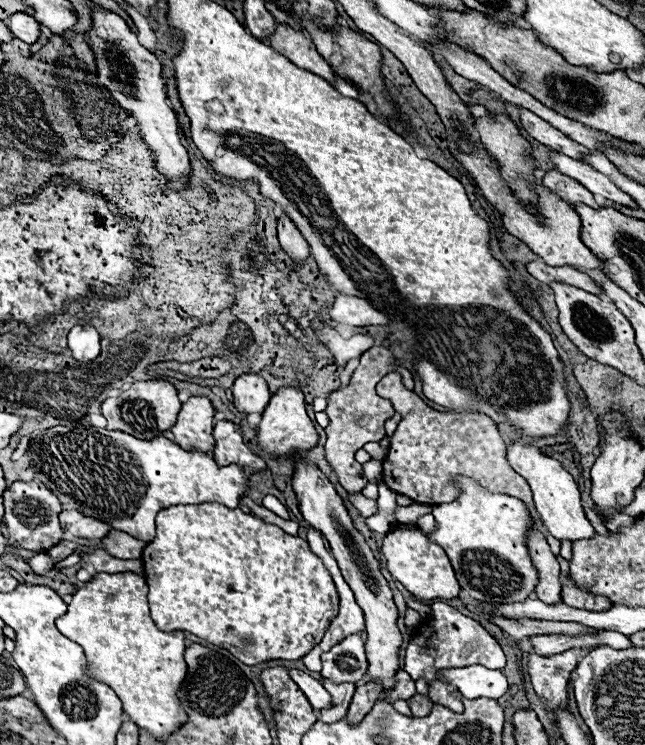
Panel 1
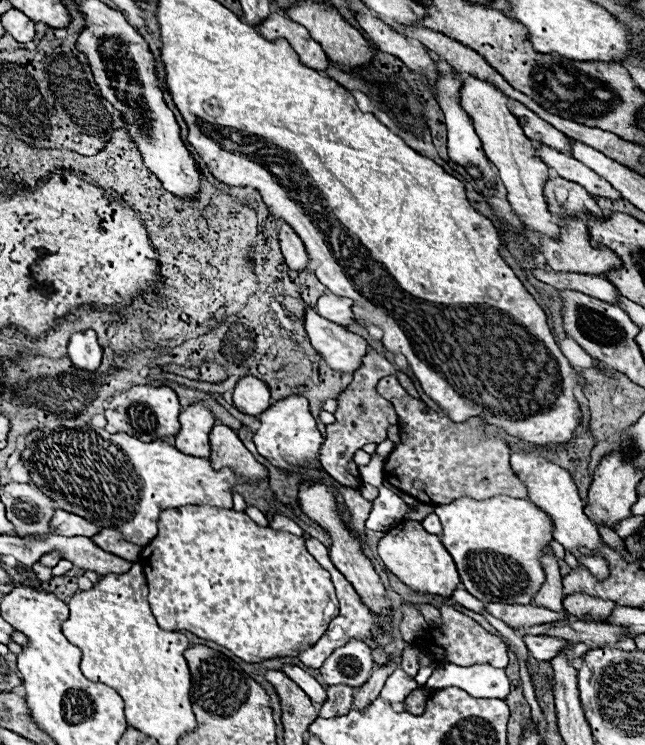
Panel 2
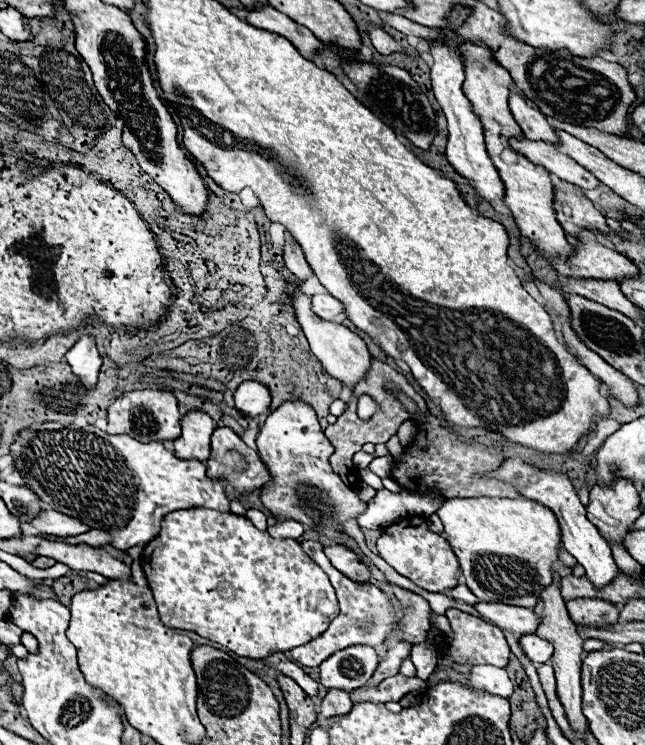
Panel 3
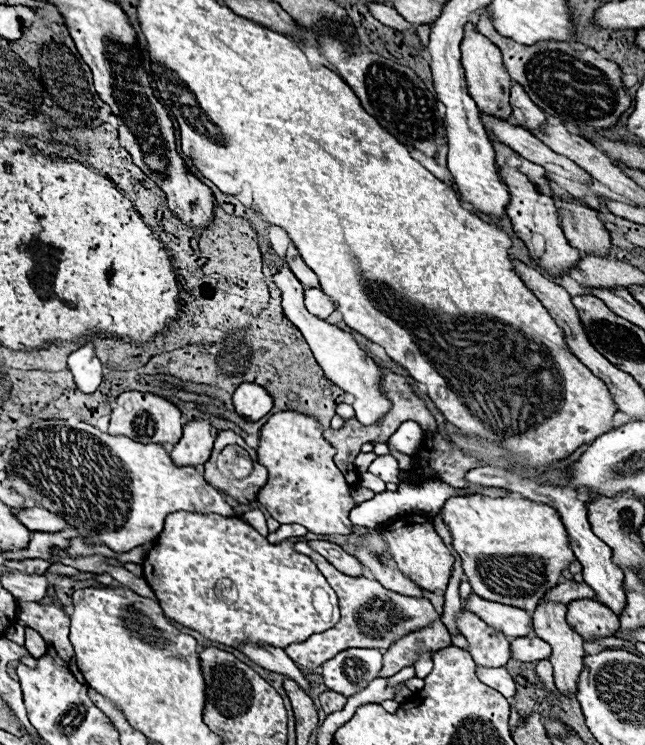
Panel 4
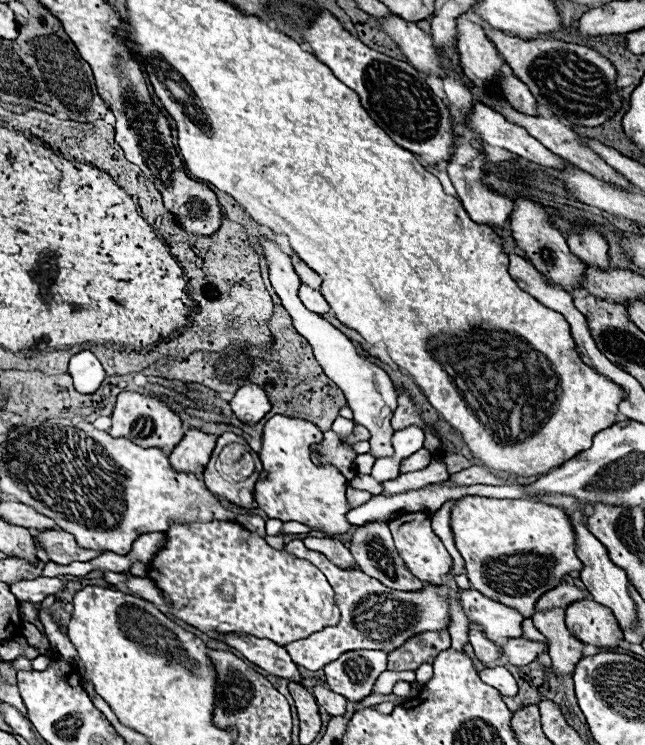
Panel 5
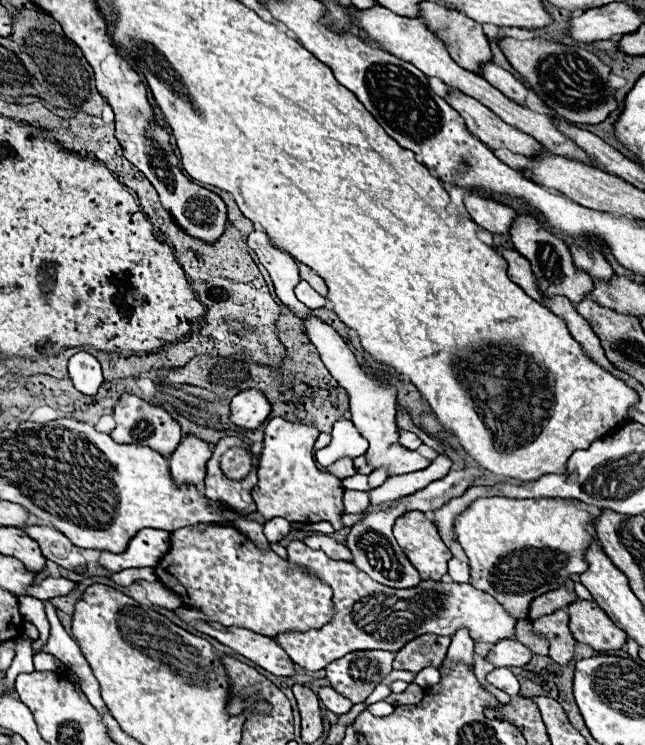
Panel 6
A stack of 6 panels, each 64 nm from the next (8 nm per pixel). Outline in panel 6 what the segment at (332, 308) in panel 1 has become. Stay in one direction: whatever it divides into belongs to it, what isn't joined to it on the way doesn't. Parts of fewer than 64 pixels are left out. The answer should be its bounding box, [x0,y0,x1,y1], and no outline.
[294,280,326,310]

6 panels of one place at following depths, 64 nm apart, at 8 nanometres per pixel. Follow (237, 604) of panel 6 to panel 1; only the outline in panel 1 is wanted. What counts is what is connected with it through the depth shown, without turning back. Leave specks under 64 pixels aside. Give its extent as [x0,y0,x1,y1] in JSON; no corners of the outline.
[142,502,338,666]

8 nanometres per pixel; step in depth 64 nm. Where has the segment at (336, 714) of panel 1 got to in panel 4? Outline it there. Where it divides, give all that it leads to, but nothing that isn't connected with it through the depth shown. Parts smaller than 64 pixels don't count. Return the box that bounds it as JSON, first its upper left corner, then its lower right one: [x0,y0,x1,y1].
[320,690,346,714]

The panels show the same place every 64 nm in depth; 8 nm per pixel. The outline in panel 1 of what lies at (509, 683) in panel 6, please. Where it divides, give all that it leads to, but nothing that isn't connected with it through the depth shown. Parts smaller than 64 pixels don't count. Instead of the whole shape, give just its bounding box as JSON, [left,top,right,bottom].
[438,664,508,698]

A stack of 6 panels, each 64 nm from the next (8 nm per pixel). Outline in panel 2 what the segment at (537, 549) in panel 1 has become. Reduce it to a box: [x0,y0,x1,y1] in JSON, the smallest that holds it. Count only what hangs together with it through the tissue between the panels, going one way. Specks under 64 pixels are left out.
[534,552,564,612]

